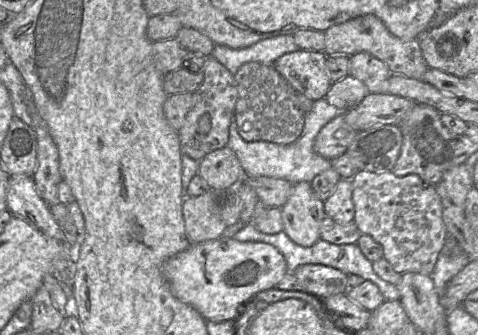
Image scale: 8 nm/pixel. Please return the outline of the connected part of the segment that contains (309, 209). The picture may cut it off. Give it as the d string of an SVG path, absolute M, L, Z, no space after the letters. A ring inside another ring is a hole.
M309 182L294 183L289 198L280 209L283 232L293 242L309 247L320 240L320 225L327 215L324 202L316 195Z

